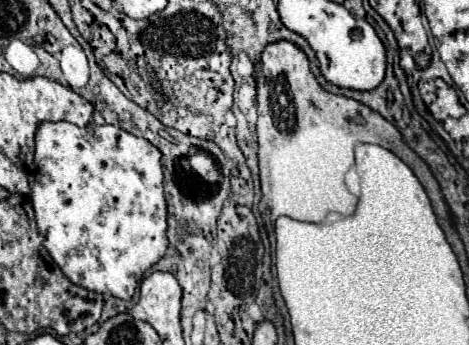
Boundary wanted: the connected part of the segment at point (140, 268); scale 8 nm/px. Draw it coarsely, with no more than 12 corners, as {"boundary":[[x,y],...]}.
{"boundary":[[42,123],[30,201],[84,289],[132,299],[168,247],[162,153]]}

